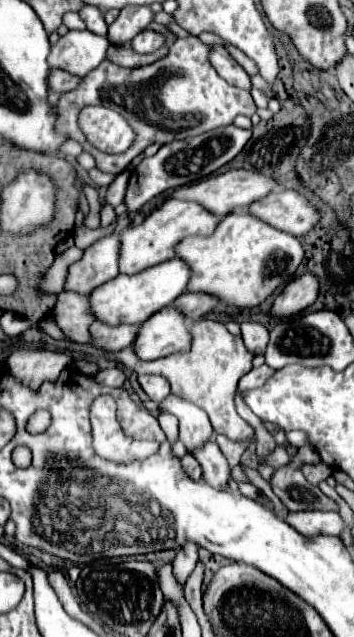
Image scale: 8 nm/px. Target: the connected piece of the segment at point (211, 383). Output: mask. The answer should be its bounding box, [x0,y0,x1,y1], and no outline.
[116,318,254,442]

